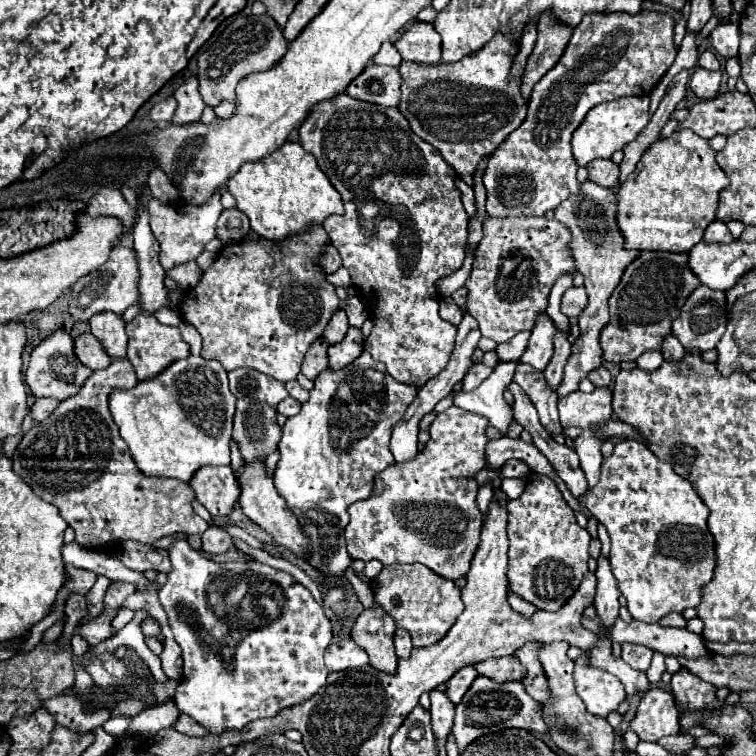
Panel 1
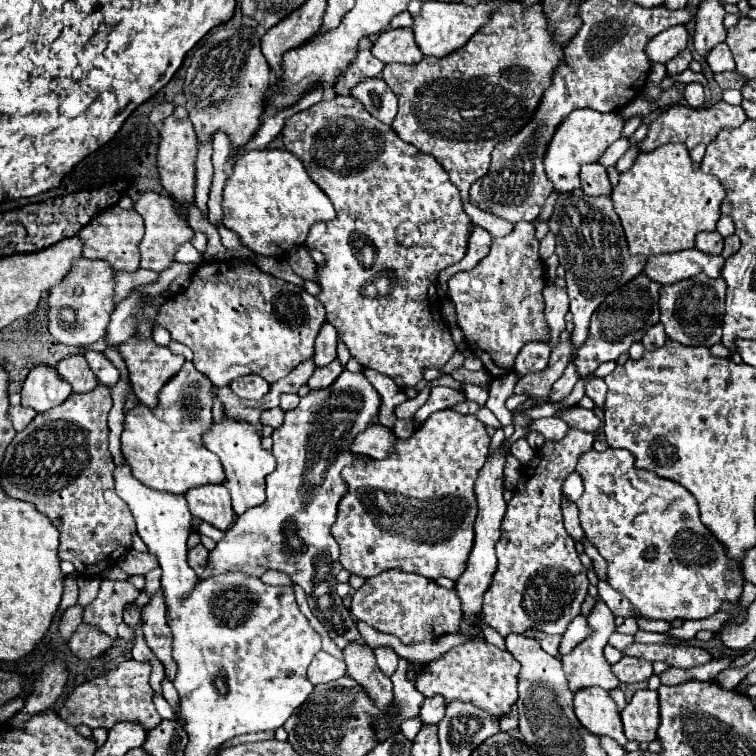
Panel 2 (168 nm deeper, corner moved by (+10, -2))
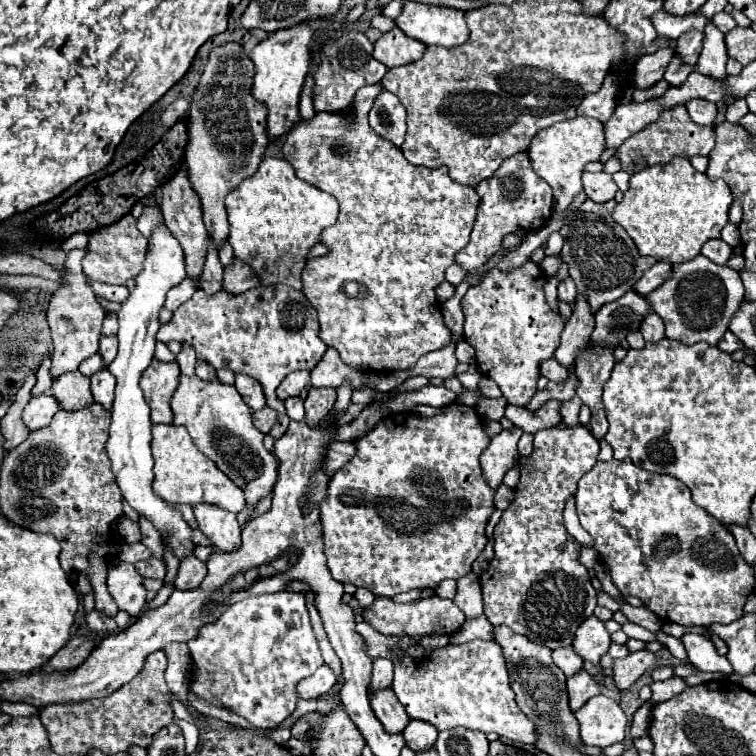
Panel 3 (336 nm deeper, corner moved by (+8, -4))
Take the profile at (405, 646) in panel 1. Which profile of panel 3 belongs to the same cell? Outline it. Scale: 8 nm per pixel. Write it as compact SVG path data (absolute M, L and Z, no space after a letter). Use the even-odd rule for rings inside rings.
M375 658L369 686L373 690L381 690L381 688L389 688L391 682L393 682L393 662L389 658Z

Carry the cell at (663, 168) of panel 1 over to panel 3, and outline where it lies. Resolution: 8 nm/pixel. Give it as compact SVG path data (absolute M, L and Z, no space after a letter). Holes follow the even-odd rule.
M673 158L669 164L649 166L633 174L629 190L623 194L623 200L613 210L613 218L627 230L631 240L637 244L639 254L677 264L695 258L707 240L721 236L721 230L727 224L731 202L731 190L723 180L713 182L705 174L697 172L687 158Z

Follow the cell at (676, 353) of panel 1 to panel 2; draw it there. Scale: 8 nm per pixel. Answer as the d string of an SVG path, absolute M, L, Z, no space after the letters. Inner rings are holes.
M655 324L653 328L649 328L649 332L645 332L643 336L643 346L645 350L655 350L655 348L661 348L665 344L667 336L665 336L665 330L661 328L661 324Z

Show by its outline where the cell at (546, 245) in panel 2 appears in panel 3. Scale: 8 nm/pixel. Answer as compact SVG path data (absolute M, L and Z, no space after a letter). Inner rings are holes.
M577 116L573 120L557 122L555 126L543 130L543 134L535 136L535 142L531 142L527 152L535 172L541 178L545 178L547 184L553 188L553 214L561 214L573 202L573 198L583 190L579 176L585 164L599 160L603 150L605 150L603 124L589 116Z

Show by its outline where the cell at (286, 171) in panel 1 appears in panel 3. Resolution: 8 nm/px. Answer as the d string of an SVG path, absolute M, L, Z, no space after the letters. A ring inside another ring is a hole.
M263 158L257 172L245 178L227 198L229 242L235 256L255 270L261 284L289 284L301 290L301 270L307 262L307 252L319 242L323 228L337 222L337 200L299 180L293 166L283 158Z

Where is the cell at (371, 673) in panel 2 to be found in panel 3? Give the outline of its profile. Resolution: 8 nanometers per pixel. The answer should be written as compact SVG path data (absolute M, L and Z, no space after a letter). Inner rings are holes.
M383 688L379 692L373 692L369 694L369 700L375 716L391 734L403 732L409 718L407 718L407 712L403 710L403 704L395 698L393 688Z

